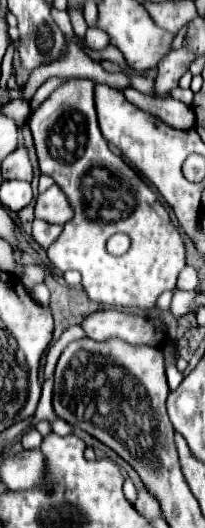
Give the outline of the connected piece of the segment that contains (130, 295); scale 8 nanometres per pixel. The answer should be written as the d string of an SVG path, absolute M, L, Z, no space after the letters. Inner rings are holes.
M68 79L60 89L56 89L28 119L28 127L34 137L34 147L38 155L38 165L42 175L50 175L56 185L64 191L68 197L74 217L64 225L60 237L56 243L50 245L48 249L48 259L50 263L60 269L76 269L82 273L82 287L86 289L88 297L100 305L112 305L112 307L138 307L138 309L154 309L156 299L164 291L172 291L176 287L176 279L180 271L186 267L186 249L184 241L170 221L170 215L166 207L160 203L156 193L150 189L150 185L130 167L126 161L122 161L120 155L114 155L108 149L108 143L104 141L98 121L96 121L96 109L94 109L94 81L90 79ZM126 205L122 211L120 207ZM102 209L118 209L122 211L122 219L118 221L106 221L102 217ZM114 233L128 233L132 239L130 249L122 257L114 257L106 251L106 241Z

